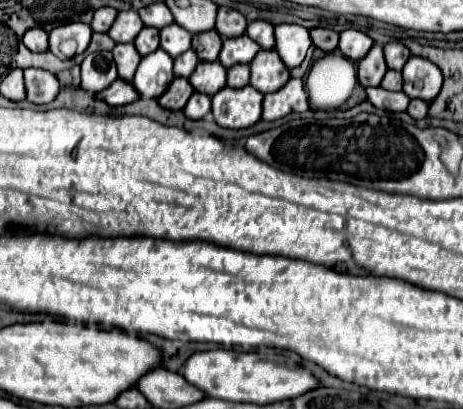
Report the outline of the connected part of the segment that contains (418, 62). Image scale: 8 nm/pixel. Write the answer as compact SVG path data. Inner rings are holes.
M409 57L403 67L403 91L411 99L425 99L431 103L441 91L441 85L443 77L437 65L425 57Z

